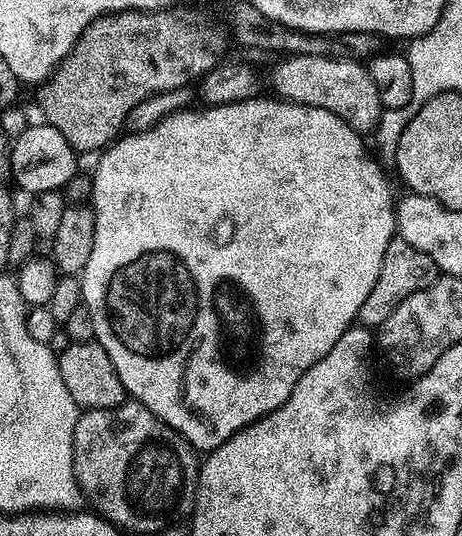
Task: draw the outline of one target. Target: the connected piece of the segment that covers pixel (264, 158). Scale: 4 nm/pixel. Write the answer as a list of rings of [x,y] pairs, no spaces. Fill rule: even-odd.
[[[255,96],[236,104],[207,106],[198,109],[199,111],[194,110],[195,108],[183,108],[177,114],[169,114],[164,120],[160,120],[160,124],[156,124],[152,128],[127,133],[111,142],[101,151],[98,166],[92,171],[94,180],[92,209],[96,216],[96,236],[92,240],[92,256],[88,256],[88,264],[82,269],[80,281],[83,303],[88,308],[88,312],[92,312],[94,338],[102,345],[104,352],[108,352],[108,360],[112,360],[112,368],[116,368],[116,376],[120,376],[127,395],[135,402],[144,403],[156,417],[164,420],[164,424],[168,424],[177,434],[182,435],[198,452],[215,450],[220,444],[224,444],[224,440],[228,440],[236,432],[243,430],[245,426],[251,426],[256,420],[268,416],[273,410],[280,408],[288,400],[288,396],[292,396],[300,376],[304,376],[304,372],[308,372],[308,368],[312,368],[312,364],[316,364],[316,360],[328,356],[328,352],[332,352],[332,348],[336,344],[336,340],[340,340],[340,336],[344,336],[344,332],[349,326],[355,325],[364,300],[368,300],[372,287],[376,284],[376,276],[380,276],[380,268],[384,264],[384,252],[390,241],[396,236],[394,224],[396,202],[393,197],[390,199],[390,186],[386,183],[386,178],[382,175],[377,160],[366,155],[366,146],[362,143],[363,135],[324,108],[301,106],[285,100],[268,102],[262,97]]]

